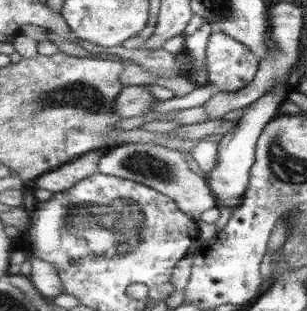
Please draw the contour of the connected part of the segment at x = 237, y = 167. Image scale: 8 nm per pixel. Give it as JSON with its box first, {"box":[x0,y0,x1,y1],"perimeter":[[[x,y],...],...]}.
{"box":[208,83,287,211],"perimeter":[[[278,83],[268,95],[255,101],[244,112],[242,117],[234,119],[236,129],[222,137],[219,143],[220,163],[208,173],[208,183],[212,191],[216,193],[218,207],[224,205],[234,211],[244,201],[244,193],[248,189],[251,180],[251,170],[257,159],[257,143],[261,138],[265,127],[280,114],[280,105],[287,100],[287,84]]]}

